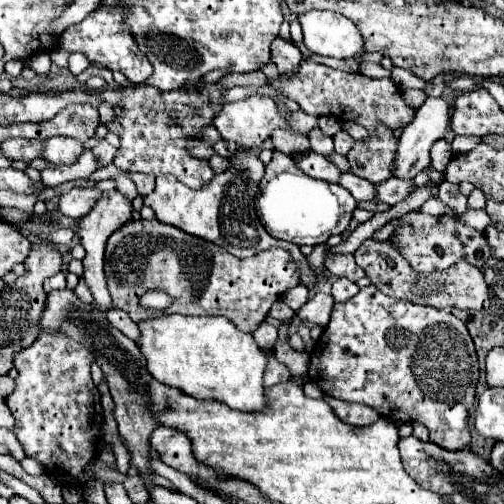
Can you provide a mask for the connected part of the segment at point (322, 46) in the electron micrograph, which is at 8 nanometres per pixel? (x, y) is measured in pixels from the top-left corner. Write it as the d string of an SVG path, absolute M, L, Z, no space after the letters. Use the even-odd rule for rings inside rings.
M305 12L299 16L299 22L303 28L303 42L311 54L355 60L355 56L365 52L357 26L337 12Z

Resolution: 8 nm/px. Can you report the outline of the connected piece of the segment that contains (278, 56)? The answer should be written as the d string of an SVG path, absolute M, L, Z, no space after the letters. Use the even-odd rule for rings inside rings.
M277 38L271 44L271 60L277 64L279 74L291 76L291 74L295 74L295 70L299 70L303 56L293 42L283 42L281 38Z

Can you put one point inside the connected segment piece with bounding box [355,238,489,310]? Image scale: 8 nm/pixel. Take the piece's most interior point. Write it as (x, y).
(463, 286)

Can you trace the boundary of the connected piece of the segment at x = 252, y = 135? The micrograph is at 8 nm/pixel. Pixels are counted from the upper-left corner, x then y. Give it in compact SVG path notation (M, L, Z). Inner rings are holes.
M251 94L241 102L225 104L213 118L213 126L223 140L231 140L241 148L259 148L277 126L283 126L283 118L273 98Z

